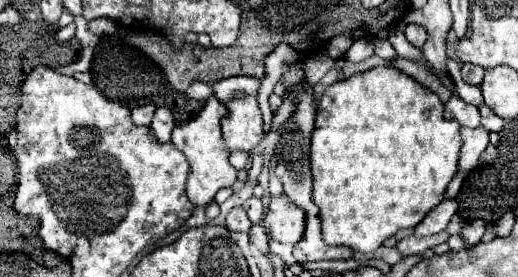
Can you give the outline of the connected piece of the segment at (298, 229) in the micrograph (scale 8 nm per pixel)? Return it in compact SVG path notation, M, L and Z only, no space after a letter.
M271 196L269 212L265 216L267 234L283 244L297 244L305 234L305 210L289 196Z

